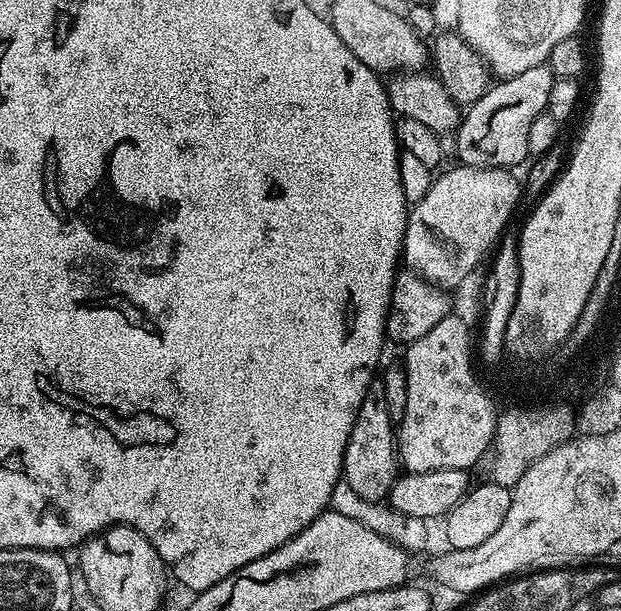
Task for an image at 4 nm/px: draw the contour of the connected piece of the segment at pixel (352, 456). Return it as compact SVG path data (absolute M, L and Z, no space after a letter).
M371 387L356 414L350 441L344 450L342 470L344 482L352 486L352 490L356 490L356 494L360 494L360 498L368 502L385 501L389 497L394 481L400 475L396 424L388 414L388 402L384 402L381 387Z

